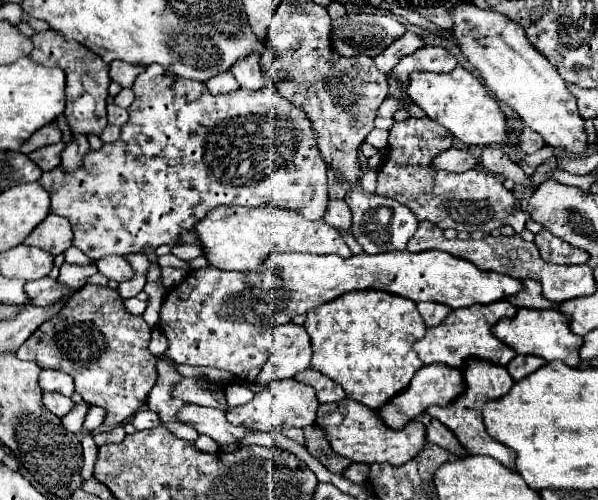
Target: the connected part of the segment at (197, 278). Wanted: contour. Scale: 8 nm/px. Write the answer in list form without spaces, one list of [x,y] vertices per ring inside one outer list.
[[[408,250],[400,252],[382,252],[382,254],[358,254],[350,258],[340,258],[336,254],[330,256],[314,256],[314,254],[276,254],[268,256],[266,268],[262,272],[226,272],[214,266],[190,270],[188,276],[172,286],[160,308],[160,330],[166,334],[170,348],[166,356],[176,364],[190,366],[212,366],[220,370],[228,370],[242,380],[256,380],[260,368],[264,368],[268,360],[270,340],[252,340],[252,328],[262,330],[262,326],[280,326],[288,324],[296,314],[306,314],[310,308],[326,304],[346,292],[352,290],[384,290],[390,294],[404,296],[414,302],[438,302],[450,308],[466,308],[472,304],[492,304],[512,294],[518,294],[522,282],[504,274],[478,270],[474,264],[462,258],[454,258],[442,250],[426,250],[412,254]]]

